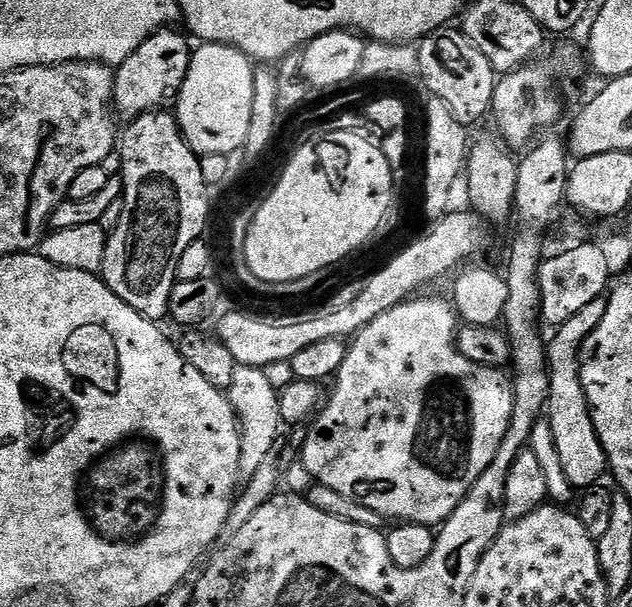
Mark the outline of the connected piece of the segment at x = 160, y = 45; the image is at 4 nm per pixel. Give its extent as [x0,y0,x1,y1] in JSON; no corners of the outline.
[114,27,193,122]

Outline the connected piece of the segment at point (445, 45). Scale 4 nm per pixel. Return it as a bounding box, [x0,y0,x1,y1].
[419,26,498,126]

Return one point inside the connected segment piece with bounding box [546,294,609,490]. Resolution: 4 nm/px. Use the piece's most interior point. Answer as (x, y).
(584, 462)

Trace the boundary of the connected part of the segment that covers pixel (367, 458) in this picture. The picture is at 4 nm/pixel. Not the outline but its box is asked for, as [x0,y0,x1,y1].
[300,294,514,526]

